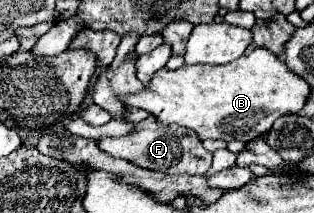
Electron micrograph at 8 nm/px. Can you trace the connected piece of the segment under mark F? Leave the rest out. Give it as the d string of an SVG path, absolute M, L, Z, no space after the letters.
M145 118L143 122L135 124L135 130L127 136L119 138L101 138L97 140L99 150L107 152L109 156L123 158L133 162L135 166L147 168L147 170L159 170L167 174L205 174L211 166L211 152L203 148L201 140L193 134L193 130L187 130L183 126L163 126L157 124L155 118Z

